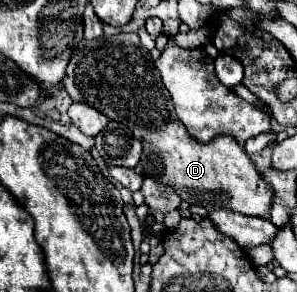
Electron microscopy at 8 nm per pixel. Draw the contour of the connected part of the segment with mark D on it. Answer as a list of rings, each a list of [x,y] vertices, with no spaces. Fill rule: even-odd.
[[[116,33],[112,39],[84,39],[84,49],[74,49],[72,53],[62,87],[68,91],[72,101],[86,103],[122,125],[126,121],[132,135],[142,141],[142,173],[166,187],[172,187],[182,201],[200,205],[208,211],[230,209],[260,217],[270,211],[274,199],[272,189],[264,183],[254,163],[234,137],[220,135],[208,143],[198,143],[180,125],[152,55],[142,47],[136,33]]]

